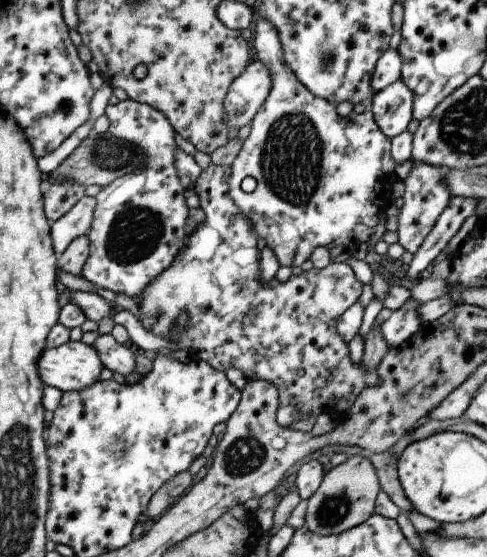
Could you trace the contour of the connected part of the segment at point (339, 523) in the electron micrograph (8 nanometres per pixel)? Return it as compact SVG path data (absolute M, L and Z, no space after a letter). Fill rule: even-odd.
M351 456L342 464L325 473L323 482L308 498L305 512L305 528L321 535L336 535L365 522L375 510L375 499L381 491L380 482L369 458Z

